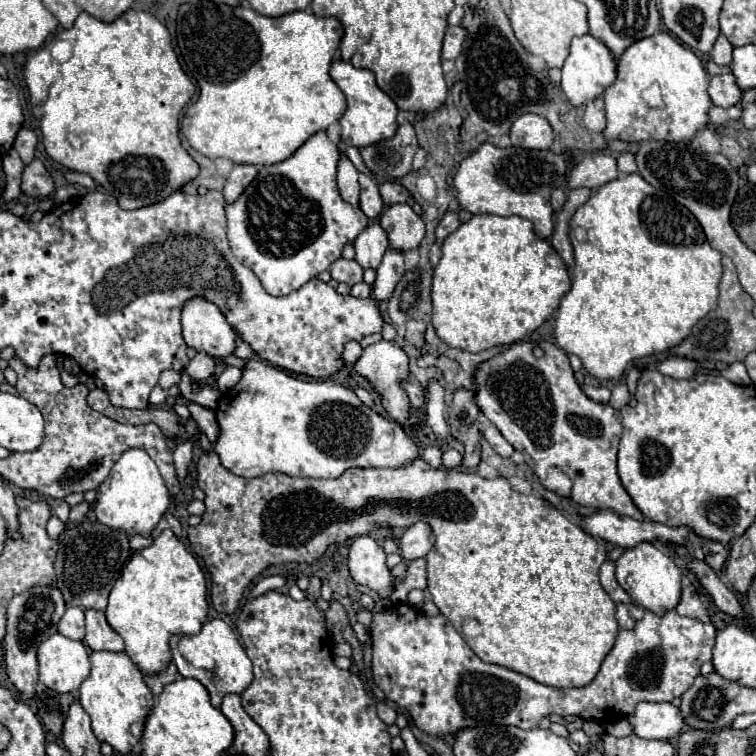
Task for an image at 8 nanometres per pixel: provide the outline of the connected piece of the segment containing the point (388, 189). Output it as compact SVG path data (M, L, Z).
M384 182L380 186L380 196L382 196L382 200L384 200L386 206L392 206L392 204L406 202L408 196L410 196L410 192L402 184L398 184L398 182Z

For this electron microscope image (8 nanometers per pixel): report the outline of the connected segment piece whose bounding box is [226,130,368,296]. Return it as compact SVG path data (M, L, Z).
M316 132L310 136L288 160L262 166L252 184L240 194L232 204L226 204L228 216L228 240L232 254L248 266L272 296L288 296L294 290L302 288L308 280L316 278L320 272L342 256L342 248L356 240L356 236L368 226L368 218L362 212L356 212L346 204L336 186L336 168L340 162L340 150L326 132Z

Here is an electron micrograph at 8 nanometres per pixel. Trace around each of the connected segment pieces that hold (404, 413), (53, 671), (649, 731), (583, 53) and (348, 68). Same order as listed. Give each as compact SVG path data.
M380 340L368 348L364 348L364 354L360 356L360 360L354 364L354 370L374 388L374 392L378 394L386 414L396 420L402 428L406 428L406 422L410 420L410 398L408 394L402 390L400 382L406 382L410 380L410 366L408 366L408 354L396 346L394 342L386 342L386 340Z
M60 632L40 642L38 666L40 682L54 692L76 692L90 674L86 646Z
M640 702L634 714L626 718L634 734L644 740L672 740L684 728L680 710L668 702Z
M592 34L576 36L570 44L570 56L566 58L562 66L562 92L574 106L582 106L598 96L604 94L604 90L614 82L616 78L616 58L608 50L604 42L594 38Z
M340 60L332 64L330 76L338 84L338 88L346 94L346 100L348 100L348 108L340 118L342 140L348 146L364 148L364 146L382 142L384 138L392 138L392 134L396 134L398 106L392 102L392 98L388 98L388 94L384 94L384 90L380 90L380 86L376 86L376 78L370 70L354 68L352 64Z

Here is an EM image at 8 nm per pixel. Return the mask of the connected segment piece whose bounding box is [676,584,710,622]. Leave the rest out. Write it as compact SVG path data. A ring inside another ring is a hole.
M684 584L682 586L682 596L680 596L680 602L676 606L676 612L680 616L688 616L688 618L696 618L700 622L708 622L708 612L700 600L700 596L694 592L694 588L690 584Z

